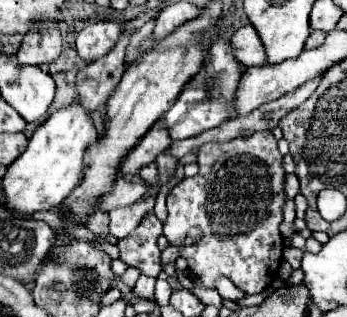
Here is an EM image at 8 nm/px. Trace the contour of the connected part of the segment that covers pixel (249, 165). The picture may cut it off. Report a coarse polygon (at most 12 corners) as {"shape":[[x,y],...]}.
{"shape":[[272,131],[198,149],[166,199],[172,245],[214,287],[278,273],[284,195]]}

